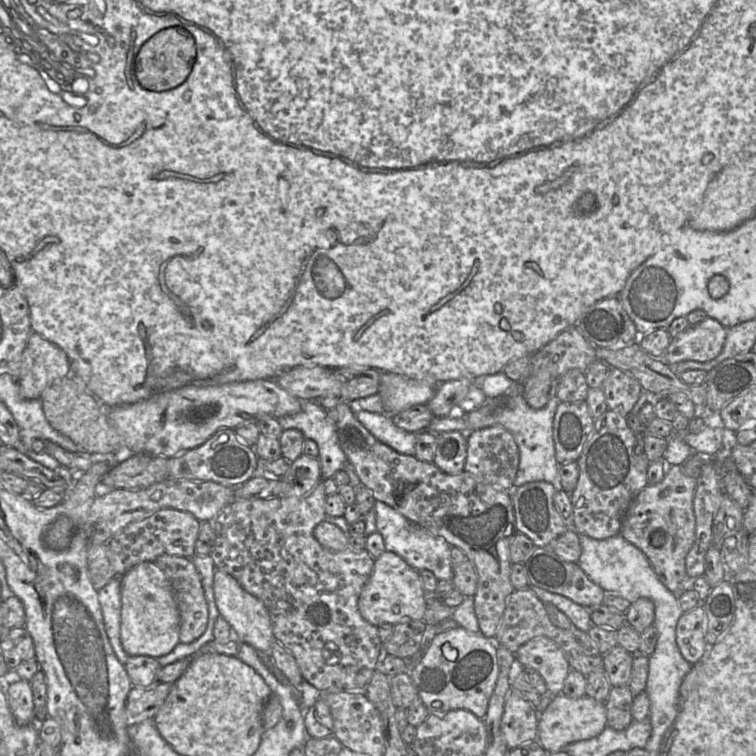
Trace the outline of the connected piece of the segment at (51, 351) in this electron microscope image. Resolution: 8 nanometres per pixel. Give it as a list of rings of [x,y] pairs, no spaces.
[[[32,332],[23,352],[17,379],[21,397],[40,399],[46,388],[70,374],[71,366],[67,354],[55,344]]]

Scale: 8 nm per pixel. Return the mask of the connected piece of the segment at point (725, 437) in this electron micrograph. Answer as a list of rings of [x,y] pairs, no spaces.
[[[721,424],[704,427],[698,434],[682,433],[686,443],[697,453],[713,456],[721,448],[731,450],[736,444],[736,432],[724,428]]]

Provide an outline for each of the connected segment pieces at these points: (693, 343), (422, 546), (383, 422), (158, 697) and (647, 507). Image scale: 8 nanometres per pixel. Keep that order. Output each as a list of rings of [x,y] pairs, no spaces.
[[[708,316],[673,337],[661,359],[669,366],[688,360],[710,361],[722,351],[726,334],[727,328]]]
[[[376,500],[375,502],[375,516],[377,531],[382,535],[387,551],[399,555],[417,571],[427,569],[433,572],[438,580],[452,581],[451,545],[443,537],[435,535],[418,523],[407,519],[382,501]]]
[[[359,410],[354,413],[362,425],[380,442],[405,455],[415,455],[417,434],[397,427],[391,417]]]
[[[155,683],[151,686],[133,686],[125,705],[125,721],[128,727],[153,719],[165,702],[172,684]]]
[[[667,465],[663,480],[656,485],[647,485],[633,499],[620,529],[624,539],[644,553],[658,579],[675,595],[689,584],[685,560],[695,540],[693,499],[696,482],[696,478],[685,472],[683,465]]]

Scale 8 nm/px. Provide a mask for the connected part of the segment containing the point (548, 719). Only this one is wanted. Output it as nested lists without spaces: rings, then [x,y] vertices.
[[[562,694],[553,697],[539,715],[537,741],[548,753],[562,751],[567,745],[598,736],[607,726],[606,704],[587,695],[577,699]]]

